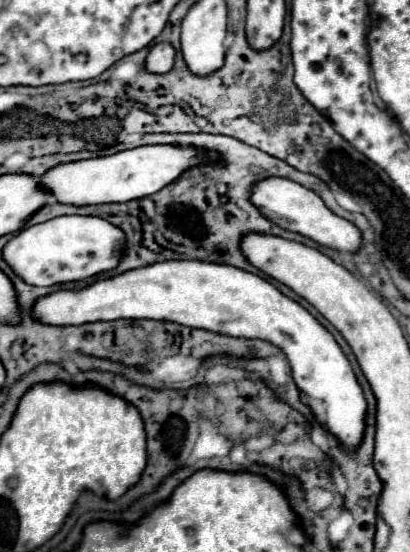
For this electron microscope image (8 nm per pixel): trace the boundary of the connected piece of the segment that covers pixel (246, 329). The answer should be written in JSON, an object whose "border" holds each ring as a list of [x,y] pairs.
{"border":[[[196,260],[156,262],[94,282],[78,292],[60,290],[48,294],[36,302],[32,316],[54,326],[78,326],[84,322],[120,318],[152,318],[234,338],[266,340],[286,354],[292,378],[300,390],[300,400],[306,406],[312,406],[310,410],[320,426],[334,434],[340,446],[348,452],[356,452],[362,444],[368,404],[346,354],[334,336],[304,306],[284,296],[268,280],[246,270]]]}

